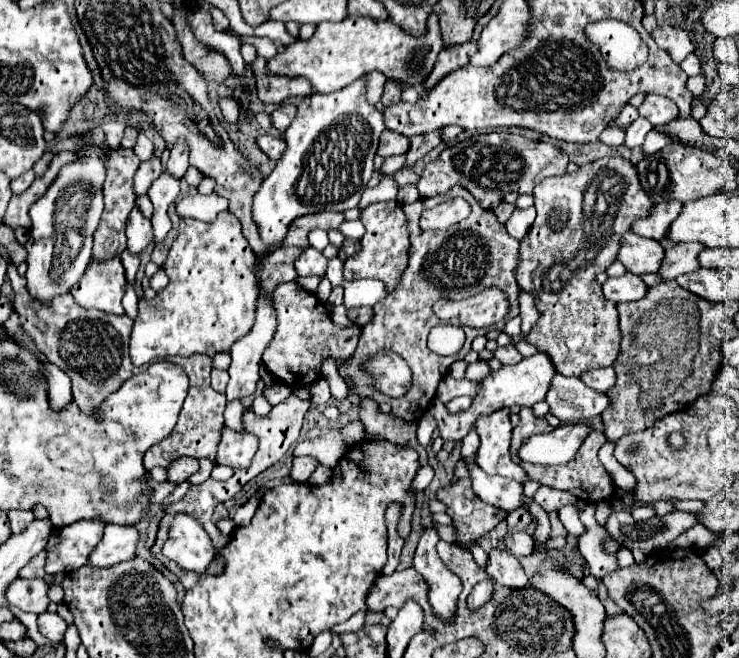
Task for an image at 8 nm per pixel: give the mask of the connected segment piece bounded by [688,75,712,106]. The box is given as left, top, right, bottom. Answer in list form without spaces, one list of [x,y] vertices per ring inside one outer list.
[[[702,75],[690,77],[690,79],[688,79],[688,89],[690,89],[696,97],[700,97],[706,106],[711,104],[712,100],[705,95],[706,81],[704,81],[704,77],[702,77]]]

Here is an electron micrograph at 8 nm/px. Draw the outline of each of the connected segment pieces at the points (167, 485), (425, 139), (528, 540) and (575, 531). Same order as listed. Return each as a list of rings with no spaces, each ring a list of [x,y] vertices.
[[[148,475],[148,479],[150,479],[150,485],[152,485],[154,489],[154,495],[150,498],[153,503],[162,503],[166,496],[169,496],[173,490],[175,489],[176,485],[170,483],[169,481],[164,481],[161,483],[156,482],[150,475]]]
[[[440,131],[428,133],[428,135],[416,135],[410,139],[410,149],[406,153],[406,165],[412,167],[418,159],[422,159],[430,149],[434,149],[440,143]]]
[[[520,531],[520,533],[508,533],[504,537],[504,543],[506,543],[506,549],[512,555],[516,555],[516,557],[532,555],[532,551],[534,551],[534,539],[528,533],[524,533],[524,531]]]
[[[566,505],[566,507],[562,507],[562,509],[558,511],[558,515],[560,515],[560,521],[562,521],[562,525],[566,527],[566,531],[568,531],[570,535],[576,535],[576,537],[582,535],[584,523],[582,523],[580,517],[578,517],[576,505]]]

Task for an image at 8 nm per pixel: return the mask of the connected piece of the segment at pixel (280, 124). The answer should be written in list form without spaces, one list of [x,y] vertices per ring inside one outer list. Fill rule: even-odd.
[[[284,103],[284,105],[280,105],[280,107],[272,113],[272,123],[274,123],[274,127],[276,127],[278,131],[286,131],[294,117],[296,117],[296,105]]]

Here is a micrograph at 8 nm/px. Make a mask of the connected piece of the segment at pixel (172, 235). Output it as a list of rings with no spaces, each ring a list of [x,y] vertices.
[[[174,227],[170,233],[168,233],[168,237],[152,251],[152,261],[158,265],[158,267],[164,267],[164,259],[166,259],[166,255],[168,255],[168,251],[170,251],[170,245],[174,243],[174,239],[176,239],[176,235],[178,235],[178,229]]]

